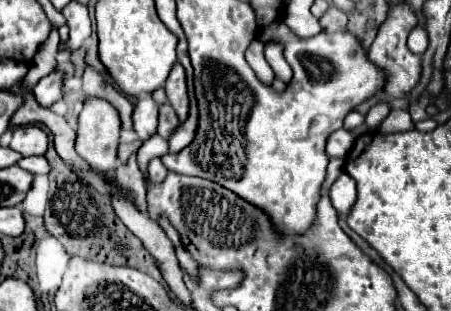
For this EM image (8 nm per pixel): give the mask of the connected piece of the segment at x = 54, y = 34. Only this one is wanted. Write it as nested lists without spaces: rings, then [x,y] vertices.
[[[53,27],[49,39],[41,45],[41,49],[39,49],[39,53],[37,53],[35,65],[31,65],[29,73],[27,73],[25,79],[23,79],[23,87],[27,87],[27,91],[31,91],[33,85],[35,85],[41,77],[45,77],[45,75],[49,75],[49,73],[53,71],[55,59],[57,59],[57,45],[59,45],[59,31]]]

